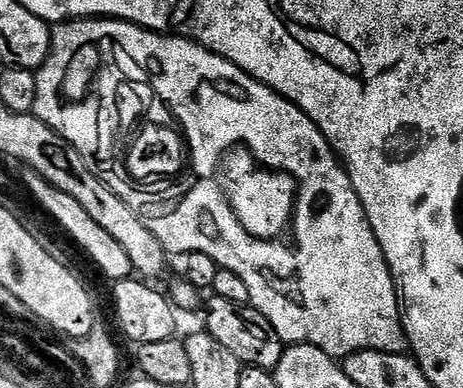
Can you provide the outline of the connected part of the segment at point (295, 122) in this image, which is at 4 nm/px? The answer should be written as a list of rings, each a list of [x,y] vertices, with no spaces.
[[[84,17],[56,24],[51,30],[51,54],[36,72],[35,78],[35,116],[56,129],[73,147],[77,147],[87,166],[139,216],[141,223],[145,223],[153,235],[157,235],[168,254],[201,251],[219,264],[220,269],[241,275],[249,291],[250,306],[273,325],[277,335],[287,345],[312,345],[336,359],[362,349],[401,353],[408,348],[407,335],[403,331],[399,292],[395,290],[389,263],[381,251],[381,243],[377,243],[377,235],[373,235],[365,207],[342,160],[336,157],[325,135],[321,135],[313,119],[309,119],[309,115],[305,115],[305,111],[298,109],[289,99],[265,87],[241,71],[241,67],[229,63],[229,59],[209,51],[188,37],[154,33],[152,29],[128,21],[118,21],[116,17]]]

